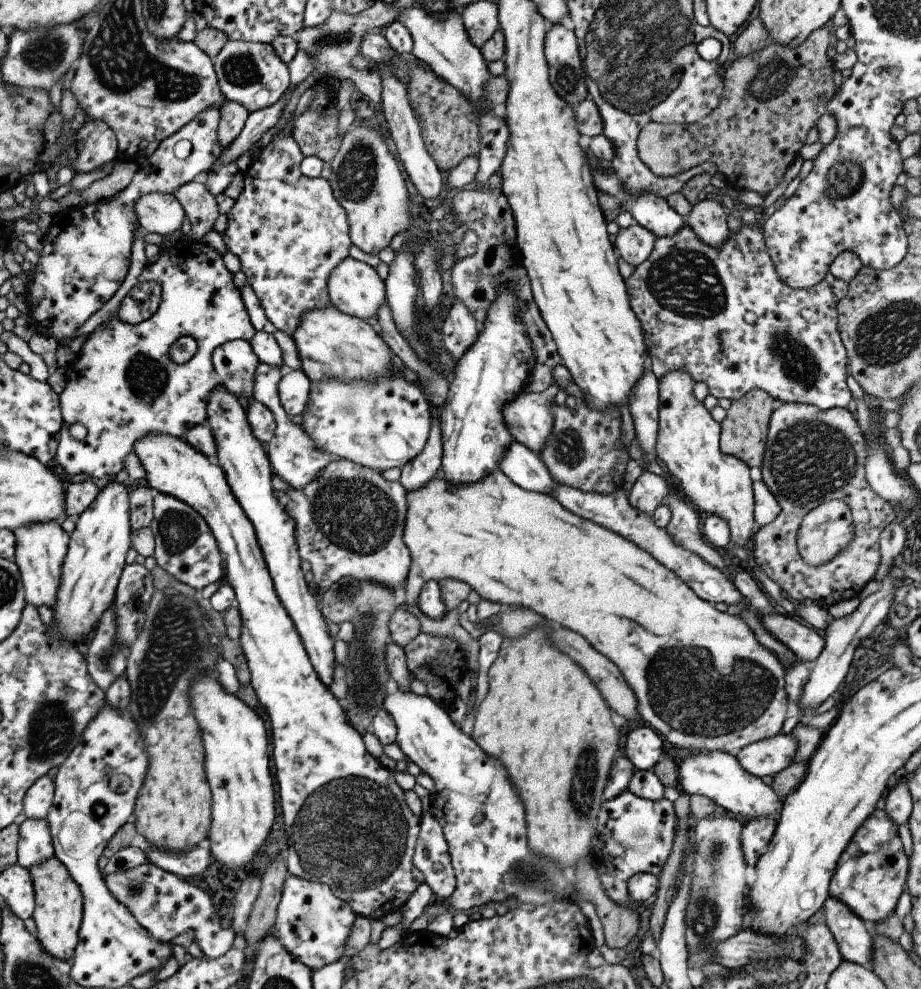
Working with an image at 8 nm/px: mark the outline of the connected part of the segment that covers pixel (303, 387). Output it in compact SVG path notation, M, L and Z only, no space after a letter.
M301 369L289 370L279 382L279 399L288 416L298 416L309 397L310 380Z

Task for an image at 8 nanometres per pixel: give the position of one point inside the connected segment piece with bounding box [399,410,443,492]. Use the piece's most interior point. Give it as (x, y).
(427, 465)

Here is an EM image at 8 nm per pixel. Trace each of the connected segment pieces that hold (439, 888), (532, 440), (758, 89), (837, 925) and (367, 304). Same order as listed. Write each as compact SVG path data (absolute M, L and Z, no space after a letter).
M430 813L422 814L420 819L414 866L424 875L424 882L436 896L449 899L456 886L456 877L442 825Z
M552 383L544 392L522 392L503 406L503 420L514 441L535 453L541 451L553 425L550 407L559 386Z
M822 27L821 29L815 30L810 33L810 36L801 44L793 49L779 45L778 43L770 42L764 48L756 51L754 54L736 59L732 65L725 70L723 77L724 92L722 100L718 103L718 106L702 120L695 123L684 124L684 123L656 123L650 121L641 128L640 134L637 138L637 149L639 157L642 162L655 174L661 177L673 177L678 173L690 170L692 168L699 168L702 165L710 165L716 168L719 172L724 174L727 184L736 190L753 190L760 194L768 195L769 192L779 184L786 170L791 164L800 156L801 148L806 144L806 136L808 131L814 126L817 126L817 122L822 118L822 115L827 112L828 103L833 99L836 94L836 86L834 85L834 71L835 67L833 60L828 57L826 50L828 46L834 43L834 35L832 27Z
M829 896L821 916L834 935L844 961L852 961L872 969L873 939L864 922L836 897Z
M350 255L332 269L327 283L331 304L338 310L365 321L376 316L380 305L386 301L385 282L378 276L377 270Z

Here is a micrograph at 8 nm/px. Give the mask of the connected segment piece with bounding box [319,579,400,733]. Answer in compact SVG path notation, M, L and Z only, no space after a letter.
M340 580L329 589L319 593L320 611L328 622L351 622L356 632L353 641L347 645L347 653L343 667L348 690L345 697L339 697L340 706L345 710L348 722L358 732L370 731L372 721L378 711L384 708L386 683L391 674L386 664L387 645L391 641L389 636L389 620L398 608L400 596L390 587L376 581L365 580L356 583L352 580Z

